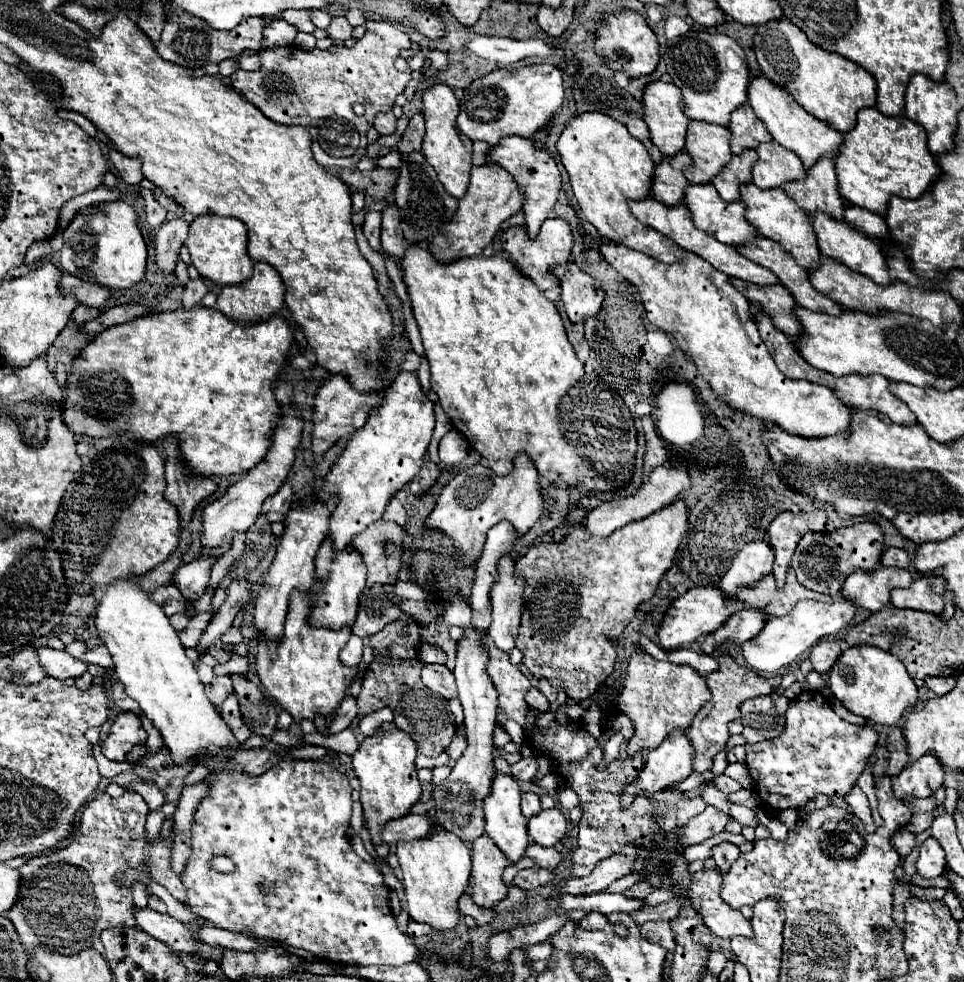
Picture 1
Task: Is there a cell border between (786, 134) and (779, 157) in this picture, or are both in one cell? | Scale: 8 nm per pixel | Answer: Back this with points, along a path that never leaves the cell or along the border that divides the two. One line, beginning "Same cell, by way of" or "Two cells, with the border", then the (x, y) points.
Two cells, with the border (772, 139), (797, 154), (806, 169)

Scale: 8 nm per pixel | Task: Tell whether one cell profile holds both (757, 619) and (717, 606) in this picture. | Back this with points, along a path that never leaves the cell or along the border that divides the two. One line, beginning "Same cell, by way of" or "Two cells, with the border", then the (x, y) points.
Two cells, with the border (700, 642), (705, 636), (718, 630), (737, 610), (742, 610), (744, 607)

